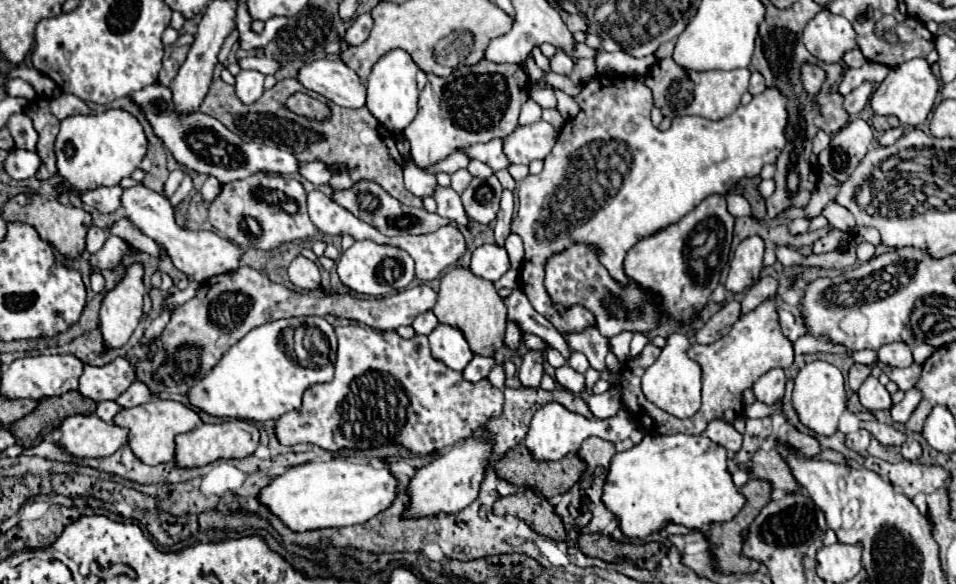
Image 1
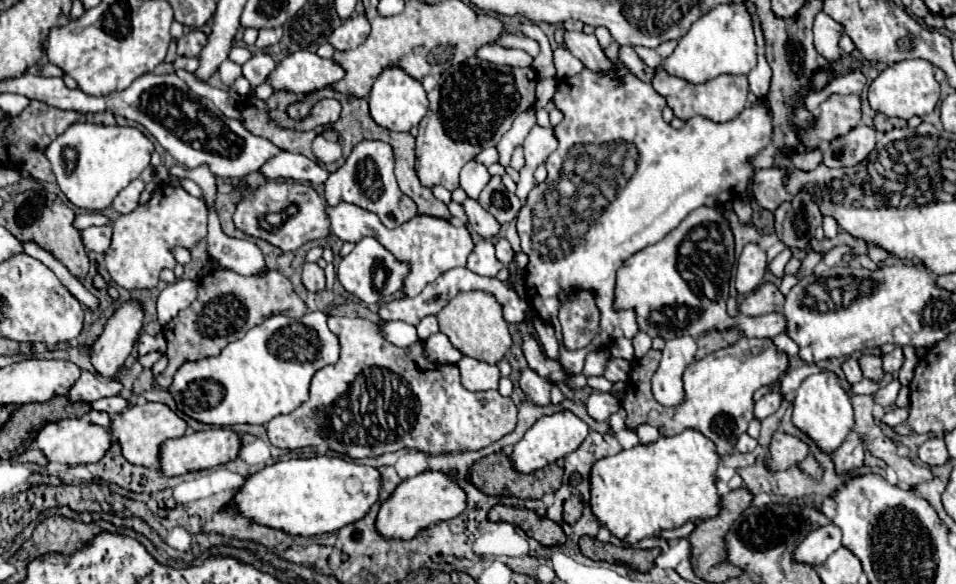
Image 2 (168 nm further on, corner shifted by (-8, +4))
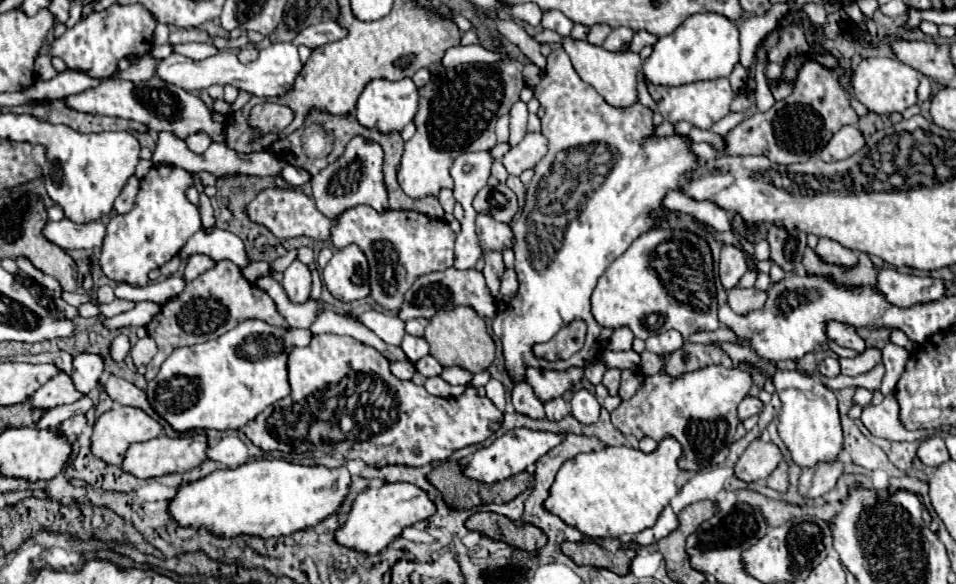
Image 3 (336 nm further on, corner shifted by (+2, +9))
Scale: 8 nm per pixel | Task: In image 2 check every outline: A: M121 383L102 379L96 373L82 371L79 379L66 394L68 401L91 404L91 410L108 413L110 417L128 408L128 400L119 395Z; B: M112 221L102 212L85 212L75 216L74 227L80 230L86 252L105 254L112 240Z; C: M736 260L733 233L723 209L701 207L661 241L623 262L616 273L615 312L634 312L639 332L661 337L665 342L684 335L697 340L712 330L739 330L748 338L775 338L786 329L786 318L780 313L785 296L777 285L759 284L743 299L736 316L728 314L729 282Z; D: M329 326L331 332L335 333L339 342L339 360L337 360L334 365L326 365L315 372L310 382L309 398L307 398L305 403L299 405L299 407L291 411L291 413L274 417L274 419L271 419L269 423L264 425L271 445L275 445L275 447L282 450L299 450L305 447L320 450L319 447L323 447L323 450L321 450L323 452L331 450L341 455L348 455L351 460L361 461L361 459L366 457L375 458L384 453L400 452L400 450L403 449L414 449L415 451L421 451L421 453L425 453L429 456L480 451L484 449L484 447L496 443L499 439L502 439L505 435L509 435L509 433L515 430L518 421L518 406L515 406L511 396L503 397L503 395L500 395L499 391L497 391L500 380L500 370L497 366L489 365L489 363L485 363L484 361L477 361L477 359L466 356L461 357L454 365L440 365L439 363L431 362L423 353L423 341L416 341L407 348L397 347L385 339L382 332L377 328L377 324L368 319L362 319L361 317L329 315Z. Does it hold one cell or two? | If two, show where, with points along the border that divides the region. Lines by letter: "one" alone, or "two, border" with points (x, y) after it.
A: two, border (118, 395), (99, 398), (90, 403)
B: two, border (110, 225), (108, 223), (91, 225), (80, 230)
C: two, border (779, 312), (766, 312), (752, 317), (738, 314)
D: two, border (456, 363), (460, 382), (468, 390), (496, 390)

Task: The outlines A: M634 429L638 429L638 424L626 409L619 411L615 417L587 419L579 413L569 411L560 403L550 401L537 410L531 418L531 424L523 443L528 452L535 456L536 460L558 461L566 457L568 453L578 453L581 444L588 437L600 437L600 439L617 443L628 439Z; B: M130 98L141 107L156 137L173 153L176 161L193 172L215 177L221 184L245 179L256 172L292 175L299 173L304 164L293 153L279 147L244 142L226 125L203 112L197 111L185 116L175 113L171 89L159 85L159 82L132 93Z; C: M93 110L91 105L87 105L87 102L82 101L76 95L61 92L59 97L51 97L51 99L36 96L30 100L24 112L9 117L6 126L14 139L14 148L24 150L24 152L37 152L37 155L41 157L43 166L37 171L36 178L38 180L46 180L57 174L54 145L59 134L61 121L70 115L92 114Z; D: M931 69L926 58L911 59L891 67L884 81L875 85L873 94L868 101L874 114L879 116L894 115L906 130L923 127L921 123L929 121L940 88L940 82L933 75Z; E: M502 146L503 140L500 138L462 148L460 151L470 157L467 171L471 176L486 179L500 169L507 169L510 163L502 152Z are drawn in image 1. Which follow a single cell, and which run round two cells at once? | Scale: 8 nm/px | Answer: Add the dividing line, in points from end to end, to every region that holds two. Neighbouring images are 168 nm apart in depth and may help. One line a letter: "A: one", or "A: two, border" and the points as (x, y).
A: one
B: one
C: two, border (24, 111), (38, 134), (35, 146), (36, 151)
D: one
E: two, border (470, 159), (476, 158), (481, 160), (493, 172)

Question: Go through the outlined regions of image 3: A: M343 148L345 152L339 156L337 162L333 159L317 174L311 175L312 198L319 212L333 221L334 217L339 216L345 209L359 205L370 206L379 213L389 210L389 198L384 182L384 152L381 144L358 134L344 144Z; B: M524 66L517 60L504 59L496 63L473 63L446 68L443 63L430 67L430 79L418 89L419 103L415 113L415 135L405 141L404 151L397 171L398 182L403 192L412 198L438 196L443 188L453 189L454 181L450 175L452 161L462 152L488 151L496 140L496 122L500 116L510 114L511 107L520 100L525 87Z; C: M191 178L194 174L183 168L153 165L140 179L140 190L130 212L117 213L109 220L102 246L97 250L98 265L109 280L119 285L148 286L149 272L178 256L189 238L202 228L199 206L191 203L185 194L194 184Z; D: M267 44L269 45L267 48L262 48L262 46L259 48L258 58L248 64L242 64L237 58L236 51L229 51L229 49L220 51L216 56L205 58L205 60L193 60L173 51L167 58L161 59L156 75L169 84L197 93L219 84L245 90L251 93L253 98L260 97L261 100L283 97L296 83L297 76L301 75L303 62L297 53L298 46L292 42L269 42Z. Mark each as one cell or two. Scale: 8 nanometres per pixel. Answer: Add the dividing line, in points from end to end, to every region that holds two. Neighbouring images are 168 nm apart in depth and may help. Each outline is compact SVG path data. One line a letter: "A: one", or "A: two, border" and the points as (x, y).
A: one
B: one
C: one
D: one

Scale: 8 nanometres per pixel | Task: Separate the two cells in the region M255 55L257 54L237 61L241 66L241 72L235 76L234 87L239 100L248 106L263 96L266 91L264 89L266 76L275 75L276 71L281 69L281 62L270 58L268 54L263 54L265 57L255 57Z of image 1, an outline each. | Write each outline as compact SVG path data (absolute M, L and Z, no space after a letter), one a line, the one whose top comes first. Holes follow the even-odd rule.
M257 54L244 57L238 60L241 70L253 70L263 75L275 75L276 71L281 69L281 62L275 58L270 58L268 54L263 54L265 57L255 57Z
M241 70L235 76L236 81L234 84L239 100L248 106L259 100L266 91L264 89L265 78L266 75L263 75L263 73L253 70Z

